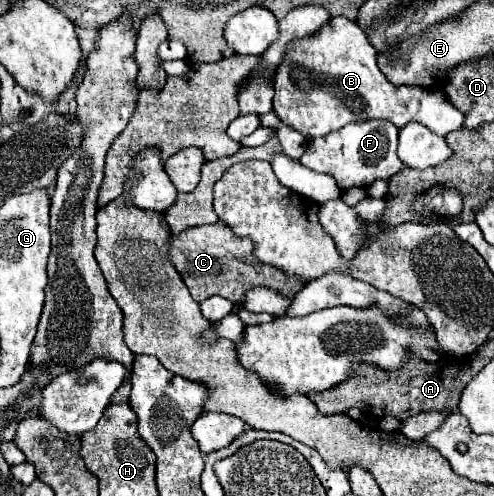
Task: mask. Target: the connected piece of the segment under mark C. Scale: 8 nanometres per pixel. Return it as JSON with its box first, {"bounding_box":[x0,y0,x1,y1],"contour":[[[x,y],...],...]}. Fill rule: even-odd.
{"bounding_box":[169,222,305,306],"contour":[[[217,222],[211,226],[199,226],[199,228],[189,228],[181,234],[171,236],[171,250],[169,258],[177,272],[183,276],[191,296],[197,302],[207,300],[209,296],[217,294],[227,298],[231,304],[245,306],[245,294],[251,288],[265,286],[273,288],[277,292],[283,292],[283,296],[295,296],[305,282],[297,280],[297,276],[287,276],[281,268],[263,264],[253,256],[253,242],[249,238],[239,238],[231,232],[231,228],[225,222]]]}

